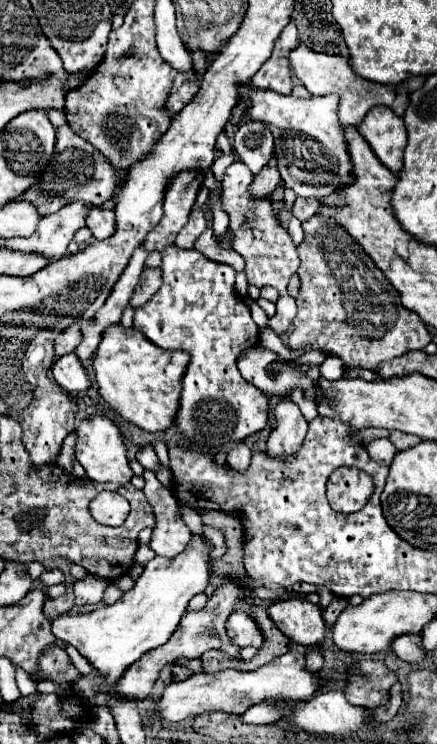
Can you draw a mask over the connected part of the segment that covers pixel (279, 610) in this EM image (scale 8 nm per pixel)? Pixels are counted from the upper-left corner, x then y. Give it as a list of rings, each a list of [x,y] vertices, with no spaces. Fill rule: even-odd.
[[[304,598],[278,600],[268,610],[270,618],[282,634],[302,646],[320,644],[324,638],[324,618],[318,604],[312,604]]]

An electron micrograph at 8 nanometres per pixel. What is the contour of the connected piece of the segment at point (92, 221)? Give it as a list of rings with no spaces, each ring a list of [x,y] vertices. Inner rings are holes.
[[[92,206],[86,214],[86,226],[92,230],[96,240],[104,240],[114,234],[114,212],[108,208]]]

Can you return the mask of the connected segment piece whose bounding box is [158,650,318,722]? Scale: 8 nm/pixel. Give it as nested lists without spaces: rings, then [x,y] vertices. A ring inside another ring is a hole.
[[[286,652],[276,660],[268,662],[266,666],[254,672],[238,672],[238,670],[224,670],[218,674],[194,674],[182,682],[170,682],[158,702],[160,718],[168,722],[182,722],[190,716],[198,716],[212,710],[242,714],[252,704],[262,700],[300,700],[312,698],[318,690],[318,674],[310,674],[304,670],[304,656],[300,652]],[[236,694],[246,696],[246,700],[238,700]]]

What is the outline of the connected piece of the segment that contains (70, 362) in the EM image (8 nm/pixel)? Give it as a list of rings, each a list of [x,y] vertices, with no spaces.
[[[66,354],[66,356],[60,356],[56,360],[56,364],[52,366],[54,370],[54,378],[56,382],[72,392],[72,394],[80,394],[84,392],[86,388],[90,388],[90,382],[88,382],[88,376],[86,376],[86,370],[84,366],[80,364],[78,356],[76,354]]]

